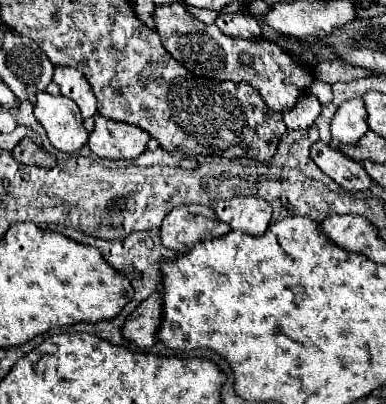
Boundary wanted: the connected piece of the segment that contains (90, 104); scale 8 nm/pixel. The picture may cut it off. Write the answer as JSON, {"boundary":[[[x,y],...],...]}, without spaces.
{"boundary":[[[55,67],[53,81],[59,83],[61,93],[65,97],[73,99],[79,105],[81,115],[85,119],[87,117],[93,117],[97,113],[97,99],[91,93],[91,85],[87,85],[87,79],[77,69],[71,69],[71,67]]]}

